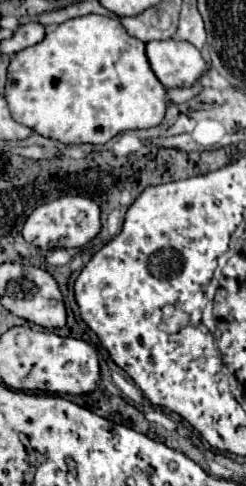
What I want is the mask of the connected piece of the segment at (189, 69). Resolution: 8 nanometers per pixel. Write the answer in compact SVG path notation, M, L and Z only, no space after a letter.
M178 38L148 42L146 56L166 88L188 88L210 70L204 54L190 42Z

